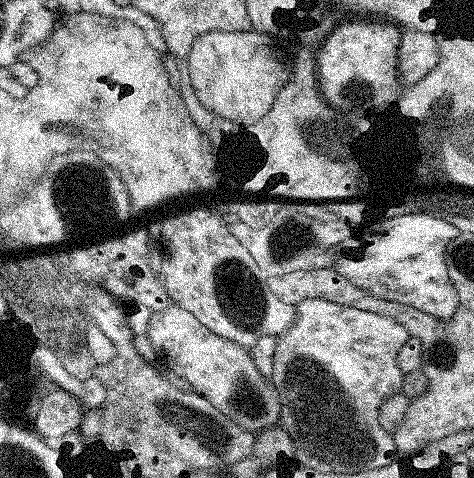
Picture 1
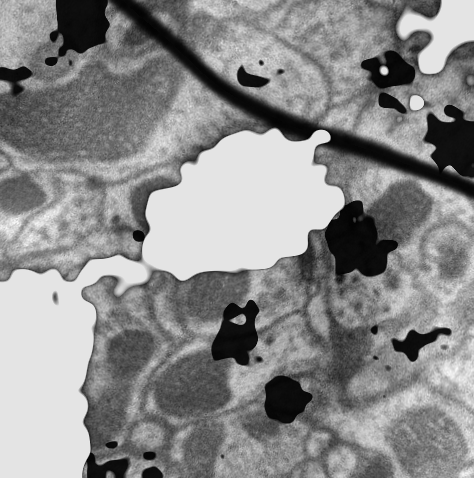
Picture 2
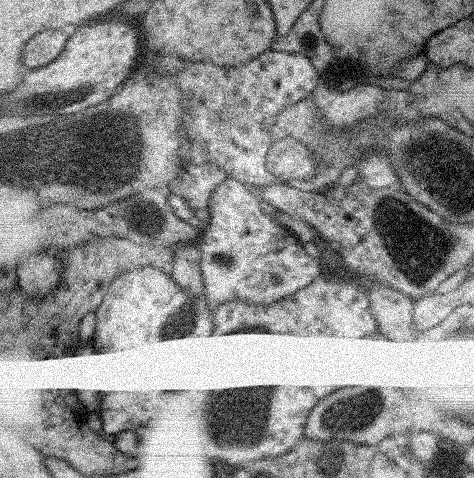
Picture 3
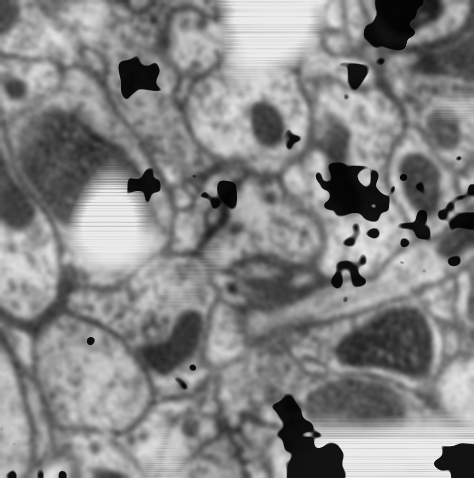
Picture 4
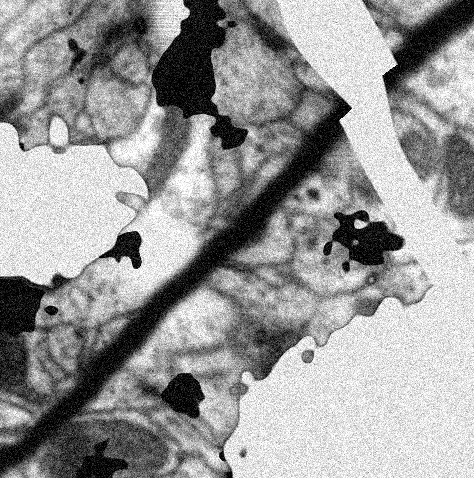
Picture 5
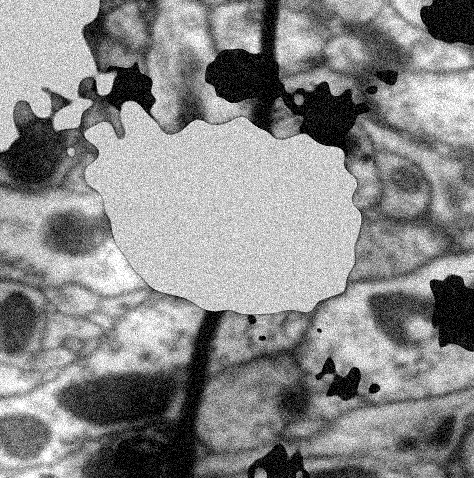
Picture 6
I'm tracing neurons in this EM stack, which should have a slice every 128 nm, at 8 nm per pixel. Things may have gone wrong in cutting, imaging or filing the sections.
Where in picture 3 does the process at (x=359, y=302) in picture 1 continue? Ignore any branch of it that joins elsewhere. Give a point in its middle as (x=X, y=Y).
(x=34, y=346)

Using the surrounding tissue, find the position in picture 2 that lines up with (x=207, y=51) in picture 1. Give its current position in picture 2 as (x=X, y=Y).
(x=311, y=87)

